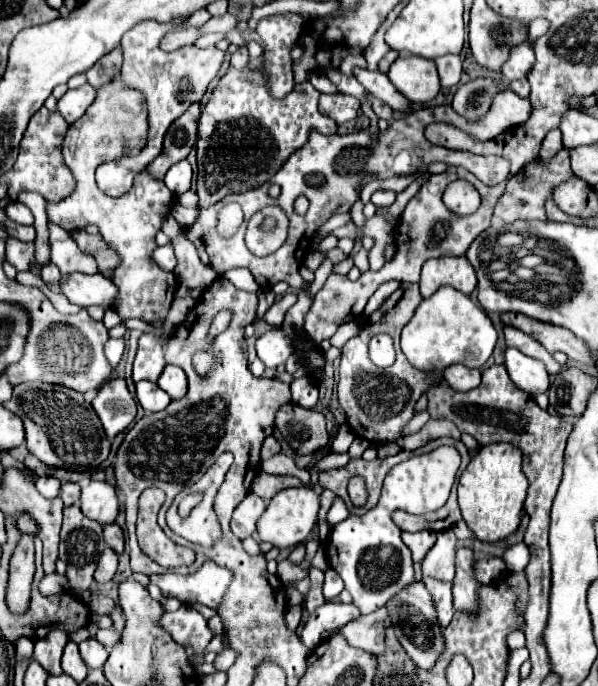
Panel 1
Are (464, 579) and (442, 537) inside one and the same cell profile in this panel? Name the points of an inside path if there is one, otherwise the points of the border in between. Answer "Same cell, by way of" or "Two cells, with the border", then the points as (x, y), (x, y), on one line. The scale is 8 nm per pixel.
Two cells, with the border (452, 582), (456, 574), (456, 553), (462, 543)

